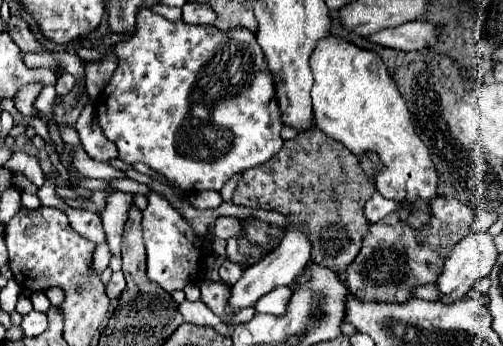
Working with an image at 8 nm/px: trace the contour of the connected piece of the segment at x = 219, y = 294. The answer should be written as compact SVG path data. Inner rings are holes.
M204 281L200 285L200 299L214 315L222 317L222 313L226 313L226 301L230 299L230 287L224 283Z

